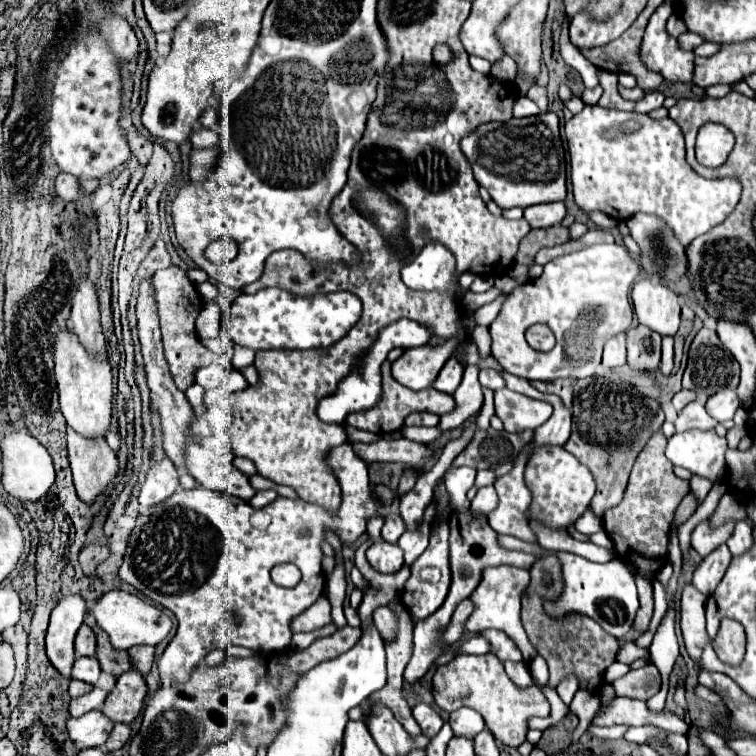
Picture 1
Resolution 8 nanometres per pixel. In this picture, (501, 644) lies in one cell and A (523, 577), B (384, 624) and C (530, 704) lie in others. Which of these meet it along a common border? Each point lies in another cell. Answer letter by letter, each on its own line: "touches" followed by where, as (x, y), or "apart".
A: touches (507, 636)
B: apart
C: touches (496, 656)

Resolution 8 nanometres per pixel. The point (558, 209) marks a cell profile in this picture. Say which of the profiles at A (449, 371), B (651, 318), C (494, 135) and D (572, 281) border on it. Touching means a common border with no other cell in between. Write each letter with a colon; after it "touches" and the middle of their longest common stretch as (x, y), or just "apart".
A: apart
B: apart
C: touches (543, 203)
D: apart

